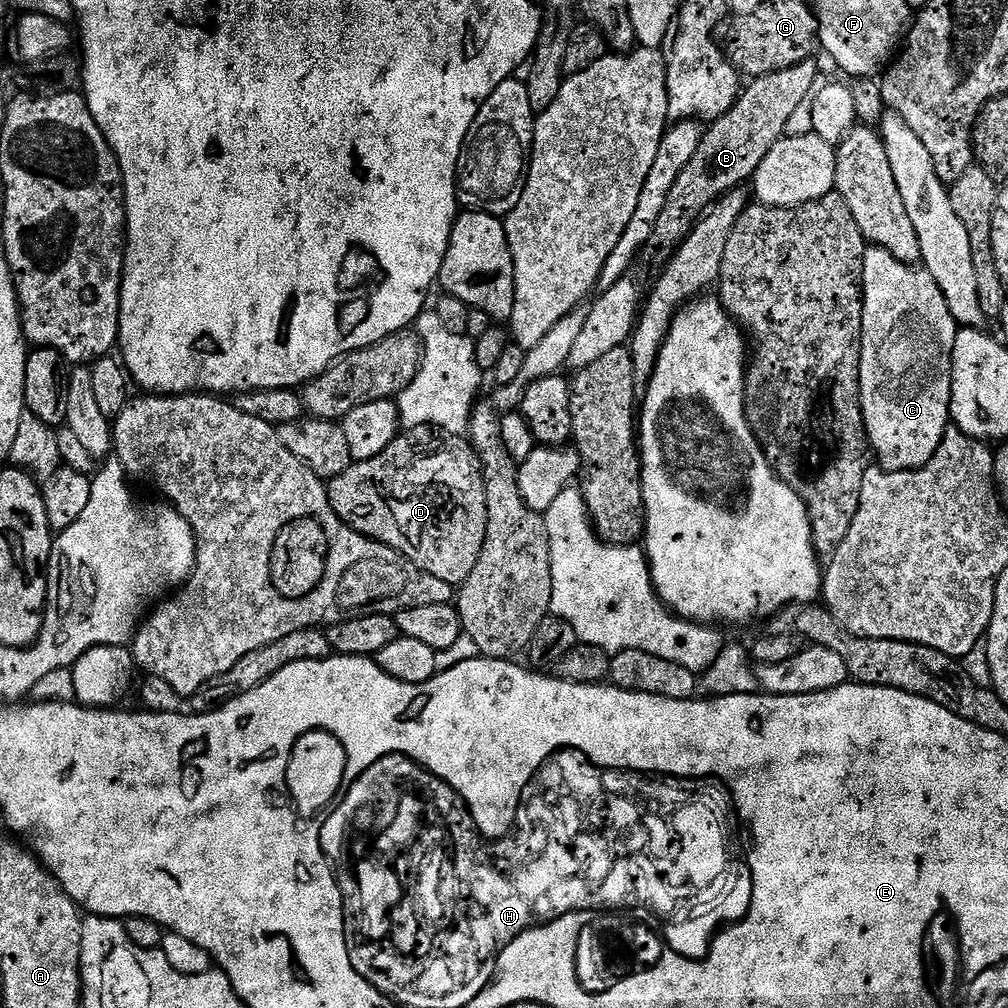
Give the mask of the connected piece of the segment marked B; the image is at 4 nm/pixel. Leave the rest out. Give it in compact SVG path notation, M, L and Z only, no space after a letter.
M811 59L798 62L798 66L790 66L786 70L755 77L749 83L752 85L741 91L734 107L707 125L694 158L686 162L686 170L682 170L682 174L678 174L678 182L670 186L666 206L662 206L662 214L658 214L658 222L654 226L651 247L661 248L665 254L675 252L691 234L705 210L733 188L741 187L745 183L743 180L751 181L755 177L758 166L762 166L762 158L766 158L776 143L784 139L790 114L794 114L794 110L798 110L798 106L813 95L816 79L820 76L816 63L815 59Z

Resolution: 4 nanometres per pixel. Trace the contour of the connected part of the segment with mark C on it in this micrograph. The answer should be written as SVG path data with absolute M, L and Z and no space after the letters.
M865 247L864 250L864 282L862 285L862 299L864 309L862 310L862 330L860 331L860 405L864 415L864 429L868 435L867 442L881 465L890 472L906 472L917 468L925 468L934 458L938 446L942 442L944 433L950 427L950 413L952 411L952 356L954 342L959 332L954 314L950 314L950 306L946 306L946 298L942 290L938 290L938 282L923 267L911 268L903 264L892 252L884 248Z

